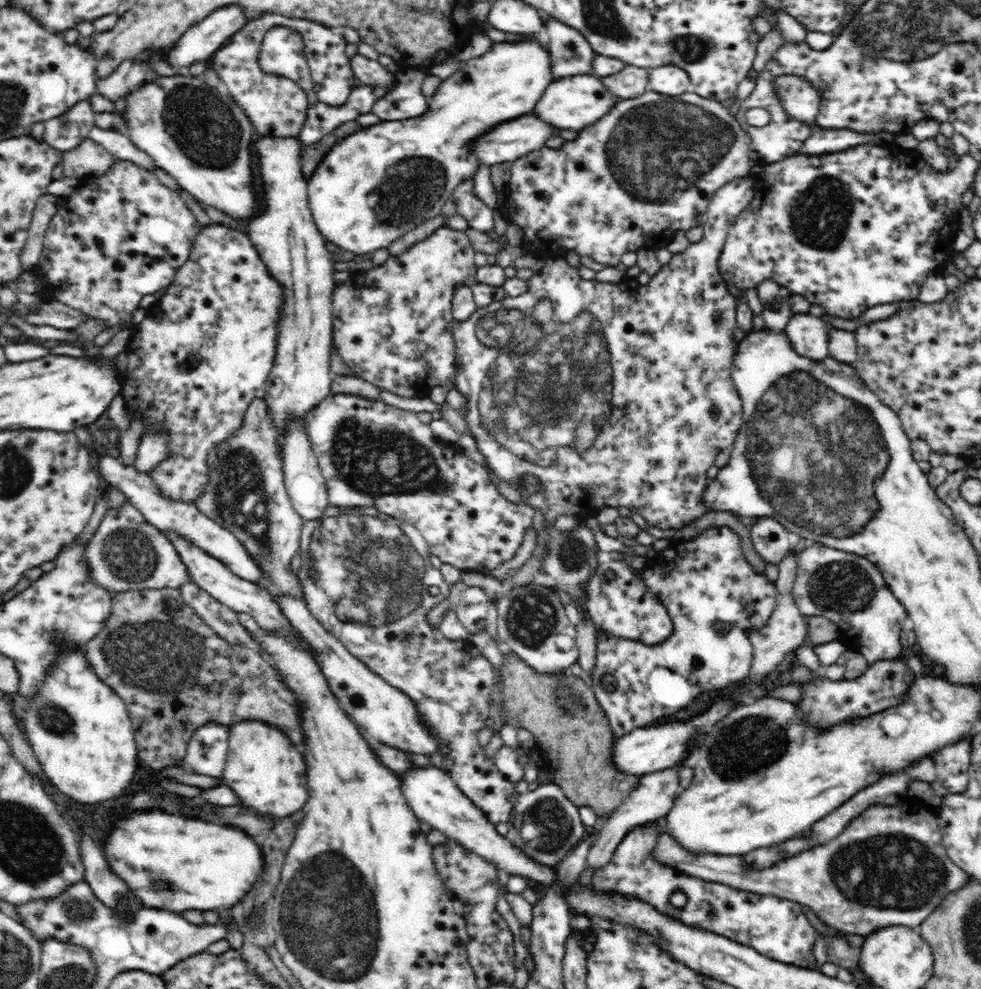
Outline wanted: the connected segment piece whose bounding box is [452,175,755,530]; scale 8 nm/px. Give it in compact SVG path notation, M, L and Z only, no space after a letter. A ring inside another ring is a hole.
M746 175L734 179L732 182L729 182L722 188L719 188L719 190L715 192L715 195L712 196L711 201L708 203L707 212L704 215L706 221L702 225L704 229L704 236L702 236L702 240L700 240L698 243L690 243L688 248L685 248L682 252L676 253L672 260L670 260L670 263L664 265L658 273L652 276L650 283L646 286L636 283L634 290L630 290L630 288L624 289L620 284L608 284L608 282L600 282L596 279L583 280L582 276L579 274L579 270L569 266L568 262L566 262L566 260L563 258L548 257L545 266L528 280L528 290L526 290L526 292L524 292L524 294L521 296L505 297L501 302L492 302L492 304L483 308L477 306L476 312L474 312L474 314L472 314L472 316L470 316L470 318L468 318L466 321L461 321L458 323L458 321L453 320L453 334L455 337L454 345L456 345L456 363L458 363L458 368L456 368L456 378L454 378L454 382L452 382L452 384L456 390L458 390L461 394L464 394L465 398L467 398L467 411L464 419L466 420L467 424L469 424L469 434L472 435L475 439L480 453L484 455L487 465L493 471L493 474L490 475L490 480L500 479L506 481L515 489L519 490L526 504L530 505L534 509L538 508L538 510L542 512L547 526L549 526L550 523L554 524L556 518L561 514L582 518L582 515L579 514L579 508L582 507L593 507L599 510L605 506L612 506L612 508L617 509L620 506L624 506L624 508L631 509L633 513L643 516L644 520L646 520L649 526L654 526L654 528L662 528L662 530L669 528L674 530L676 528L680 529L684 525L692 522L694 519L701 517L703 514L708 512L709 508L705 506L705 502L703 501L704 491L706 490L707 484L710 481L710 478L706 475L706 472L708 472L708 468L710 468L710 466L714 465L714 460L716 456L720 454L720 452L727 452L730 450L730 446L732 446L732 444L735 442L735 436L738 434L738 431L740 430L740 427L743 423L742 400L731 377L732 365L737 350L737 345L734 343L734 330L737 328L737 298L729 293L729 284L726 283L720 275L719 259L721 256L720 252L722 252L722 248L724 246L728 231L730 230L731 223L744 209L747 208L748 204L750 204L754 198L755 190L753 185L754 182L750 176ZM716 312L719 314L720 320L715 320L714 314L716 314ZM713 408L717 408L719 411L717 419L712 417ZM534 480L539 480L540 483L538 483L536 492L531 492L526 481Z

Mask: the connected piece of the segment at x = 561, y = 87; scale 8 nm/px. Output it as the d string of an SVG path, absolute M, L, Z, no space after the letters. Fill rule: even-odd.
M576 74L552 81L534 107L533 114L540 120L562 130L581 131L584 127L600 120L616 104L610 102L610 93L604 88L597 75Z

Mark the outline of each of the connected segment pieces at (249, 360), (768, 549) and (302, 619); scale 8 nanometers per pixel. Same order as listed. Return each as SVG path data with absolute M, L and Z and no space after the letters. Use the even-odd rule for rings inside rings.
M211 224L201 228L192 245L188 261L178 270L165 294L153 303L156 305L156 314L158 314L156 320L142 320L140 324L130 328L132 331L131 338L125 348L128 363L124 372L120 396L126 404L126 412L131 420L143 418L146 428L149 424L155 424L155 426L166 430L168 433L168 455L148 472L159 492L166 498L179 500L186 504L194 504L194 500L200 498L200 494L204 492L204 488L208 484L209 474L206 460L208 460L210 448L214 448L216 444L220 444L226 438L234 436L234 432L242 426L242 420L244 420L244 414L246 414L248 406L252 405L257 396L262 393L264 383L267 382L268 375L274 366L278 326L280 326L281 308L284 304L284 289L282 289L282 285L278 283L278 280L268 273L268 267L264 265L256 247L250 242L246 234L230 229L225 225Z
M760 516L748 529L757 554L765 562L778 565L791 550L789 531L777 519Z
M285 594L272 598L280 605L282 613L288 617L292 627L312 645L312 649L316 651L316 660L333 695L370 740L398 748L406 754L422 754L430 757L439 753L439 743L422 723L416 704L408 698L408 695L388 684L387 680L372 672L368 665L352 656L348 649L316 620L308 610L304 599Z

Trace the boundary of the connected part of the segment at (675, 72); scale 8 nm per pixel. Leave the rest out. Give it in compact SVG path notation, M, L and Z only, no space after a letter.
M672 65L649 69L650 90L668 96L680 96L684 92L693 92L689 74Z

